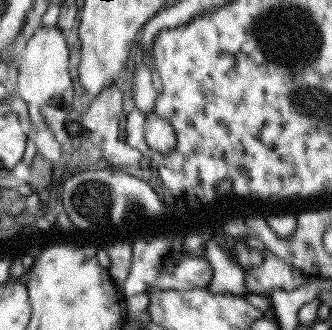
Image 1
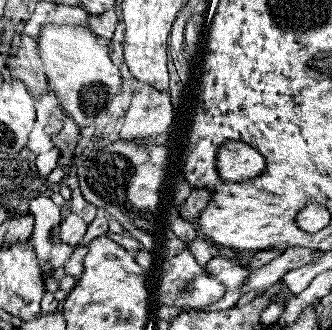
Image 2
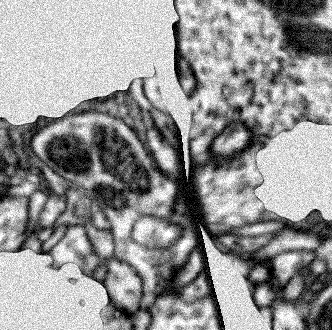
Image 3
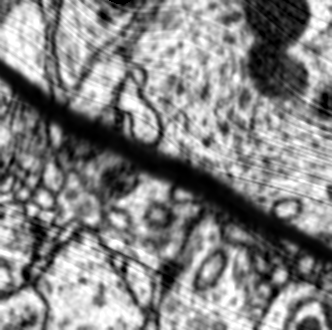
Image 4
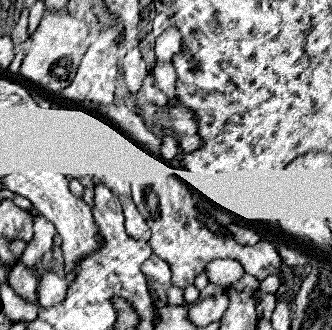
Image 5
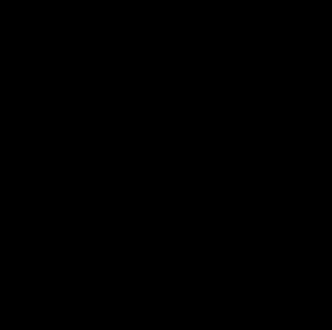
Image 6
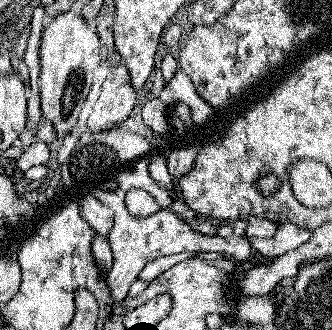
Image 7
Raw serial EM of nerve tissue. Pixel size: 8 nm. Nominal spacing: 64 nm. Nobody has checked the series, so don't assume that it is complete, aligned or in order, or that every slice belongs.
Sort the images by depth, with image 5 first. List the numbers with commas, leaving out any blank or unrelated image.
5, 7, 2, 1, 3, 4

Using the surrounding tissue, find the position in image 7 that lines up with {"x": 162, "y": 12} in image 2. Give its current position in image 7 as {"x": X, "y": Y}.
{"x": 156, "y": 0}

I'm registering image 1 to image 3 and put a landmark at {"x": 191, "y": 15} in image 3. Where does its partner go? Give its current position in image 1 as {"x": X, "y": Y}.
{"x": 175, "y": 70}

